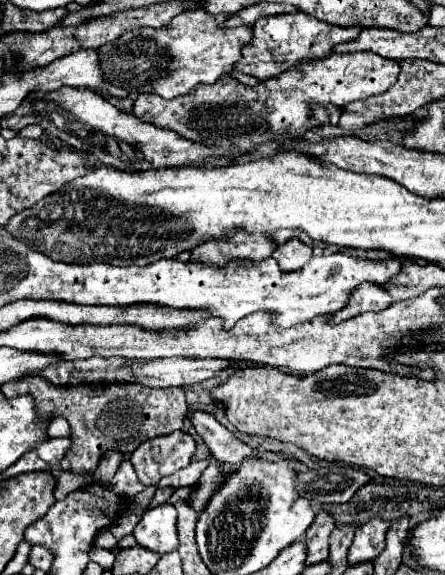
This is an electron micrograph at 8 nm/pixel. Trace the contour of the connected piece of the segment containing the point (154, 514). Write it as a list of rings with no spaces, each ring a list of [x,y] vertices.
[[[170,503],[144,511],[140,523],[134,529],[136,543],[158,555],[176,551],[176,509]]]

